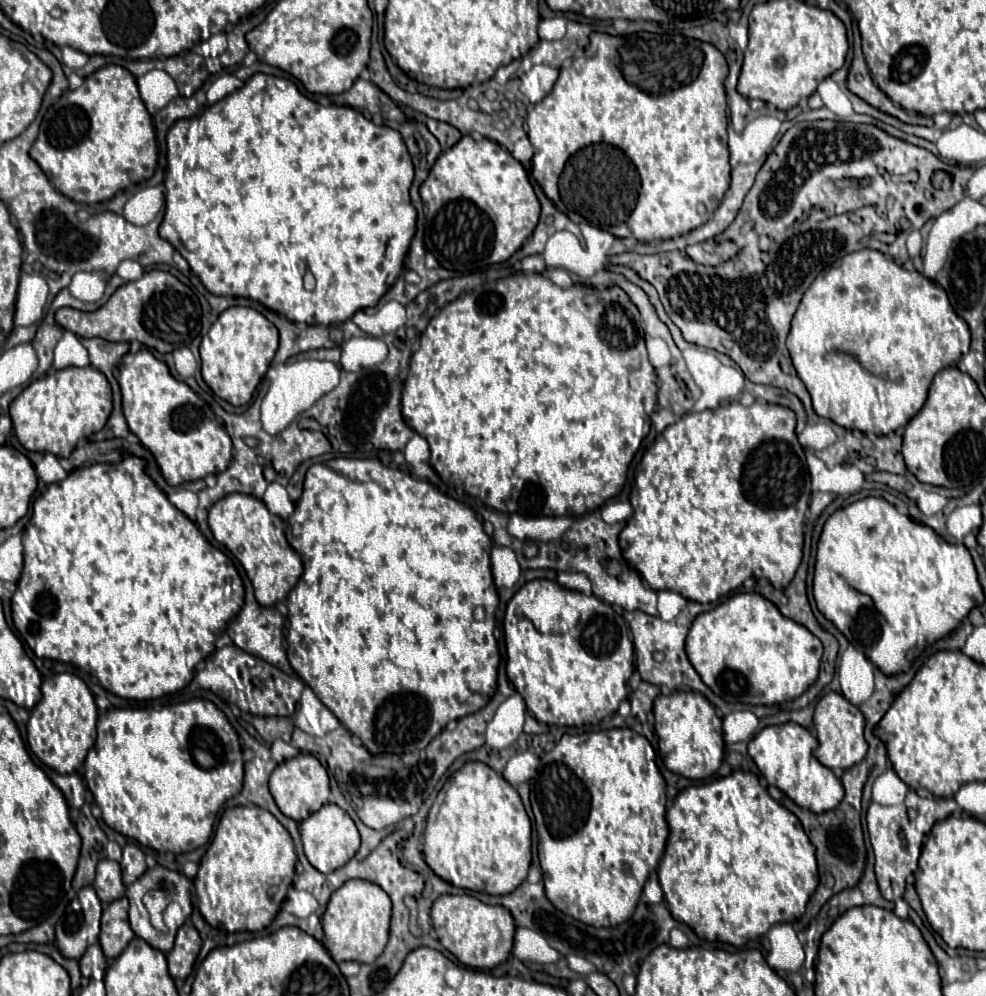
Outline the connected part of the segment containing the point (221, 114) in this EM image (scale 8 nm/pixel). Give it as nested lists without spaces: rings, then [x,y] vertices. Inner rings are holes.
[[[256,73],[250,77],[238,91],[220,99],[214,105],[208,105],[198,117],[176,121],[168,135],[167,166],[164,177],[165,213],[160,223],[160,237],[170,241],[174,249],[190,263],[192,271],[200,277],[204,287],[214,295],[234,295],[250,297],[260,301],[268,309],[288,317],[294,323],[308,325],[334,325],[342,323],[344,309],[348,309],[348,319],[366,307],[374,307],[378,299],[392,287],[396,277],[404,267],[404,257],[410,247],[410,239],[416,233],[416,209],[410,203],[408,189],[414,179],[412,159],[402,141],[402,135],[386,125],[374,125],[360,111],[346,105],[320,105],[308,99],[298,91],[298,87],[282,77]],[[310,271],[316,277],[316,287],[306,291],[302,279]]]

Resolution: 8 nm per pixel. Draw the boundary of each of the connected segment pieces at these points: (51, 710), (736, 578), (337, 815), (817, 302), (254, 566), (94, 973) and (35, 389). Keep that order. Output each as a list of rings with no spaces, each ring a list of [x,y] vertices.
[[[72,673],[52,675],[42,683],[42,699],[30,711],[28,745],[44,765],[58,773],[74,773],[84,763],[88,749],[94,745],[96,719],[98,709],[94,695],[88,693],[88,685]]]
[[[734,401],[734,403],[718,407],[716,411],[686,413],[656,437],[656,443],[644,453],[644,457],[640,461],[640,469],[636,473],[634,489],[630,495],[630,501],[634,505],[634,515],[626,521],[626,527],[620,533],[620,547],[622,547],[624,557],[630,561],[630,565],[634,565],[634,569],[638,569],[638,573],[646,579],[646,583],[654,591],[670,589],[670,591],[682,593],[682,597],[686,597],[690,601],[712,603],[712,601],[720,599],[722,595],[740,587],[748,577],[756,577],[756,579],[764,577],[776,589],[784,589],[792,581],[792,577],[802,561],[804,515],[806,515],[808,501],[810,501],[810,475],[806,469],[804,449],[798,443],[794,429],[796,429],[796,415],[792,409],[788,409],[784,405],[754,403],[750,407],[744,407]]]
[[[326,803],[320,811],[304,819],[300,823],[300,833],[302,833],[302,843],[304,843],[304,855],[308,857],[310,865],[316,867],[320,873],[332,873],[338,867],[346,865],[360,847],[360,833],[354,821],[344,809],[340,809],[334,803]]]
[[[860,249],[860,251],[844,255],[842,261],[836,267],[830,267],[830,271],[826,275],[818,275],[814,279],[814,283],[806,289],[806,293],[804,293],[804,297],[802,297],[802,301],[800,301],[794,317],[792,317],[792,331],[788,335],[786,345],[788,345],[790,359],[794,363],[794,369],[798,373],[798,377],[802,379],[802,383],[806,385],[806,389],[812,397],[812,405],[814,405],[816,415],[820,415],[824,419],[832,419],[836,425],[840,425],[844,429],[858,429],[862,433],[888,435],[888,433],[904,427],[922,409],[922,405],[928,399],[928,389],[930,389],[930,383],[932,383],[934,375],[940,369],[950,367],[952,363],[956,363],[962,357],[962,353],[968,351],[968,347],[970,347],[970,329],[968,329],[968,323],[954,311],[946,291],[936,281],[924,277],[916,269],[908,271],[908,269],[896,265],[890,257],[886,257],[884,253],[880,253],[876,249]]]
[[[230,493],[212,505],[208,523],[216,541],[222,543],[244,567],[254,585],[256,601],[266,607],[284,601],[288,591],[302,575],[302,557],[286,541],[284,521],[274,517],[274,513],[270,513],[260,499],[242,493]]]
[[[98,943],[90,945],[86,949],[86,953],[80,957],[80,971],[88,979],[102,979],[102,975],[106,971],[106,957]]]
[[[92,365],[66,367],[32,381],[12,403],[10,417],[18,441],[40,453],[68,457],[78,439],[92,435],[104,427],[112,413],[112,389],[106,375]]]

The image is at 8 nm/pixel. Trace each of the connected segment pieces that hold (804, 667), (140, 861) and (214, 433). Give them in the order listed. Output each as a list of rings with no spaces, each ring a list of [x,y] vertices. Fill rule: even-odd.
[[[736,593],[718,607],[700,613],[686,637],[686,653],[702,681],[724,701],[742,705],[778,705],[798,699],[818,679],[822,643],[802,623],[784,617],[778,607],[758,593]]]
[[[128,843],[124,847],[124,857],[122,857],[120,865],[122,865],[122,879],[124,879],[124,883],[126,885],[134,883],[146,871],[144,853],[140,851],[140,847],[136,847],[134,843]]]
[[[148,349],[122,357],[118,383],[130,431],[152,451],[170,485],[222,473],[230,465],[232,441],[226,429],[216,421],[212,409],[184,381],[174,379],[168,365],[156,359]]]

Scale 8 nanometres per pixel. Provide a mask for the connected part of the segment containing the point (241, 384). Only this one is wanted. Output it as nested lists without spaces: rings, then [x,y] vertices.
[[[228,307],[218,315],[199,347],[201,375],[206,385],[232,405],[252,399],[278,349],[278,329],[252,307]]]

